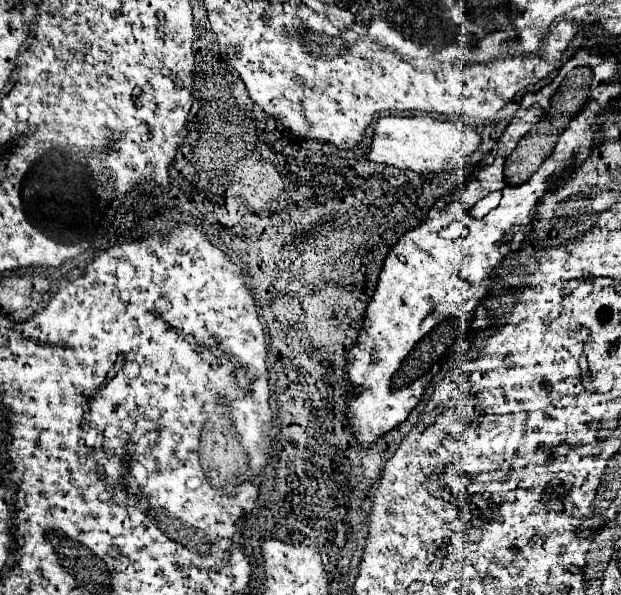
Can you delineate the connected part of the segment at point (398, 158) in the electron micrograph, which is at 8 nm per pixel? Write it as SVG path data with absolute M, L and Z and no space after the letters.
M385 116L377 120L365 158L413 172L441 172L465 166L479 142L479 134L463 122L441 122L431 116Z

